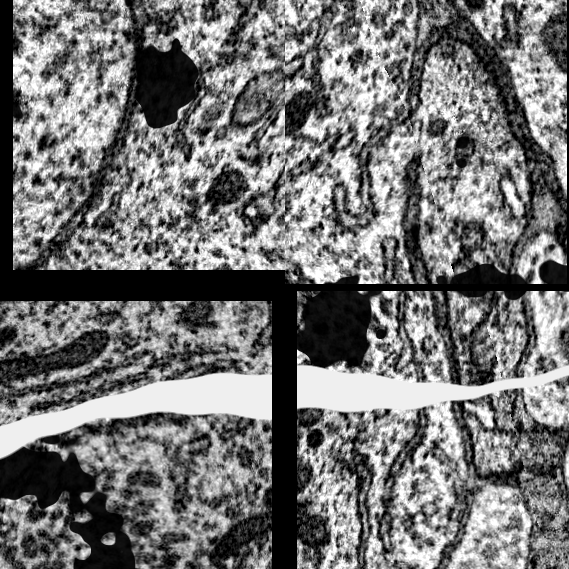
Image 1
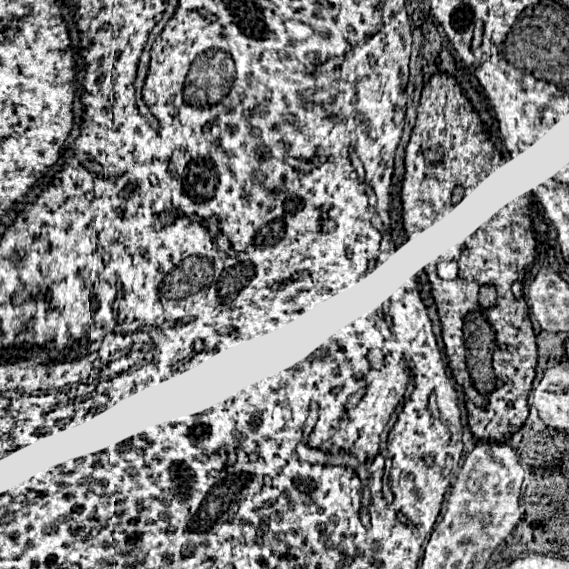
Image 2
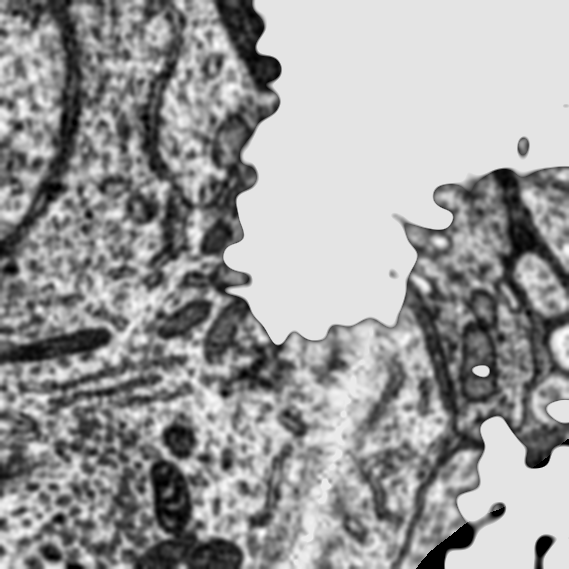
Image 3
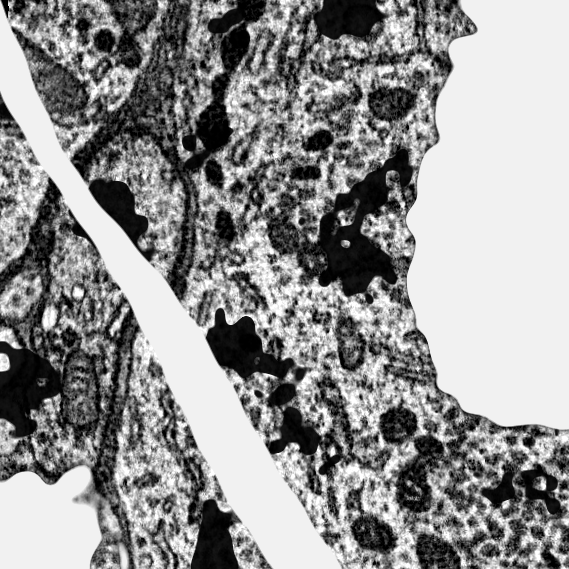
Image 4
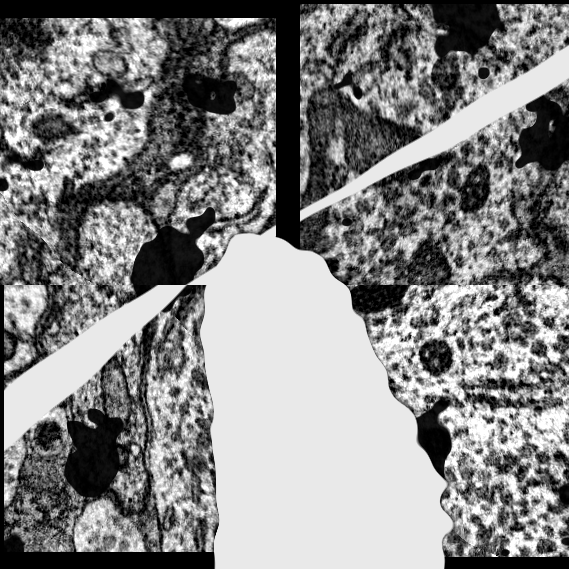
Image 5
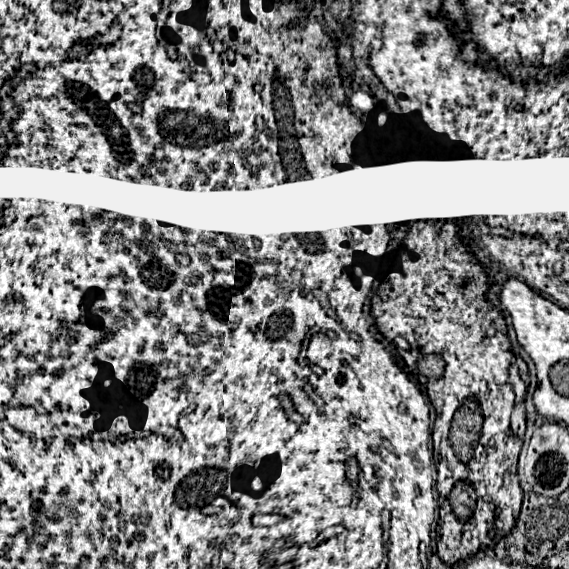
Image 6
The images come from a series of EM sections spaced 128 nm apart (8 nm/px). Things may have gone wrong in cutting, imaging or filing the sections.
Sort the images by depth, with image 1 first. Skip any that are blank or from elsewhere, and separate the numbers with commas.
1, 2, 3, 4, 5, 6

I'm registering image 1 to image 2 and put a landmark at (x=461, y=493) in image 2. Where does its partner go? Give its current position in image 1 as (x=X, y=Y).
(x=464, y=547)

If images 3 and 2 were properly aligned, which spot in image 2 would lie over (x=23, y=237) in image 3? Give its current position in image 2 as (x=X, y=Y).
(x=12, y=197)

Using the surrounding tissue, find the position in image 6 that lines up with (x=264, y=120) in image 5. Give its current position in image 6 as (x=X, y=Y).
(x=302, y=54)

